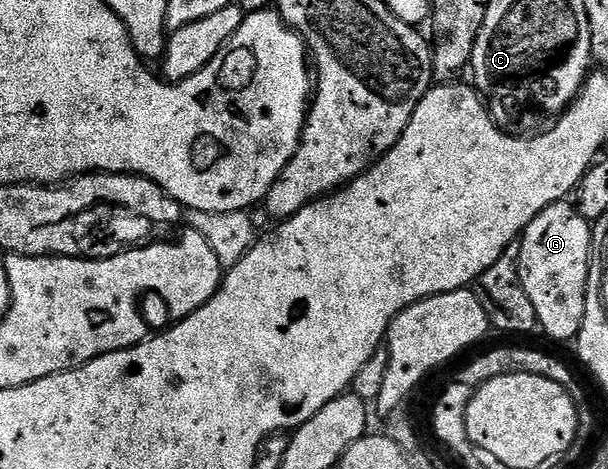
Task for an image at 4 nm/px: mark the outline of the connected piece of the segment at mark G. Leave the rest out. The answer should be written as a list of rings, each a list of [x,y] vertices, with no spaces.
[[[567,200],[555,201],[525,227],[518,241],[520,247],[520,286],[530,295],[534,303],[539,328],[544,329],[548,337],[556,341],[571,342],[582,327],[582,311],[586,311],[586,283],[588,282],[588,264],[592,262],[592,226],[576,209],[575,204]]]

